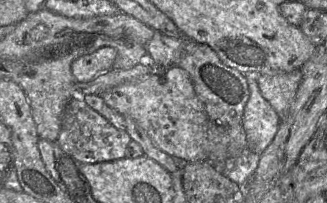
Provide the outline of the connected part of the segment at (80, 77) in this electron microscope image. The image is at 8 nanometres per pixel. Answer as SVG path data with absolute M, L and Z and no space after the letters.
M104 47L94 53L84 55L74 60L71 72L76 82L89 82L98 75L113 68L117 53L115 49Z

